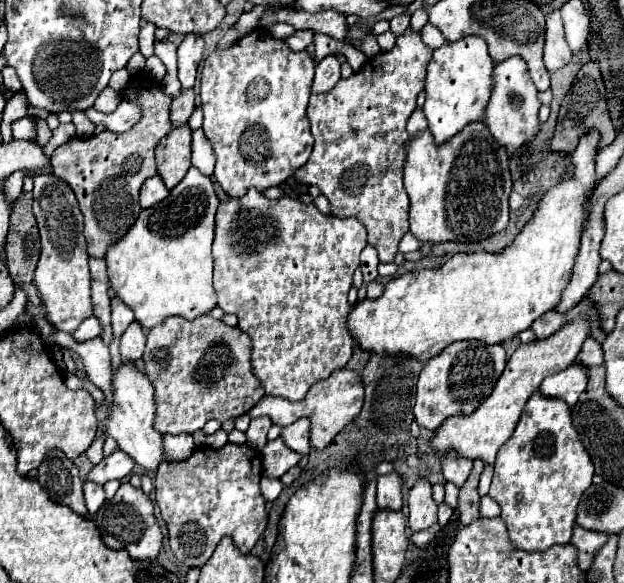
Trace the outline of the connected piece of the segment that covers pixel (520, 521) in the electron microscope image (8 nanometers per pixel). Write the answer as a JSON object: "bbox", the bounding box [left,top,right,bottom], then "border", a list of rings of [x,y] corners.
{"bbox":[488,392,594,552],"border":[[[534,392],[524,408],[524,414],[514,434],[510,436],[506,446],[498,450],[488,496],[500,504],[502,508],[500,516],[506,522],[510,540],[516,542],[516,548],[526,552],[548,550],[550,546],[570,542],[572,528],[576,524],[576,508],[582,494],[592,486],[592,476],[594,476],[594,466],[578,438],[576,428],[572,426],[570,406],[566,402],[544,398],[540,392]]]}

